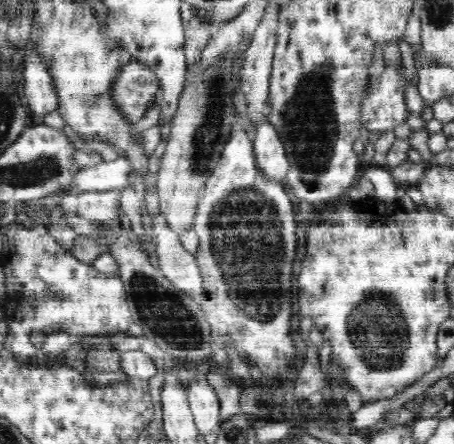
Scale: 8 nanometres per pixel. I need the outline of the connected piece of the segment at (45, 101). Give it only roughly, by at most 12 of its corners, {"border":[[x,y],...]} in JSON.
{"border":[[35,54],[20,78],[34,119],[58,109],[52,75]]}

